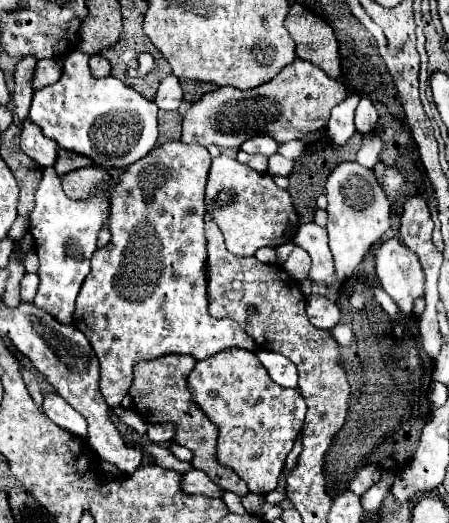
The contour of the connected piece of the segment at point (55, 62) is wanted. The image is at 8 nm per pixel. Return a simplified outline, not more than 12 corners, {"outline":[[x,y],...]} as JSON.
{"outline":[[62,59],[36,63],[32,89],[52,85],[62,75]]}

